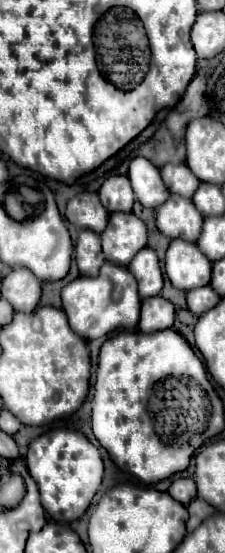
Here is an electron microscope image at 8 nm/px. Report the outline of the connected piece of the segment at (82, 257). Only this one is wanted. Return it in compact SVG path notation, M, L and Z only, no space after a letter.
M80 231L78 235L78 243L76 243L76 263L80 269L80 275L98 275L102 263L104 263L104 255L102 255L102 247L100 247L100 235L96 235L94 231Z

